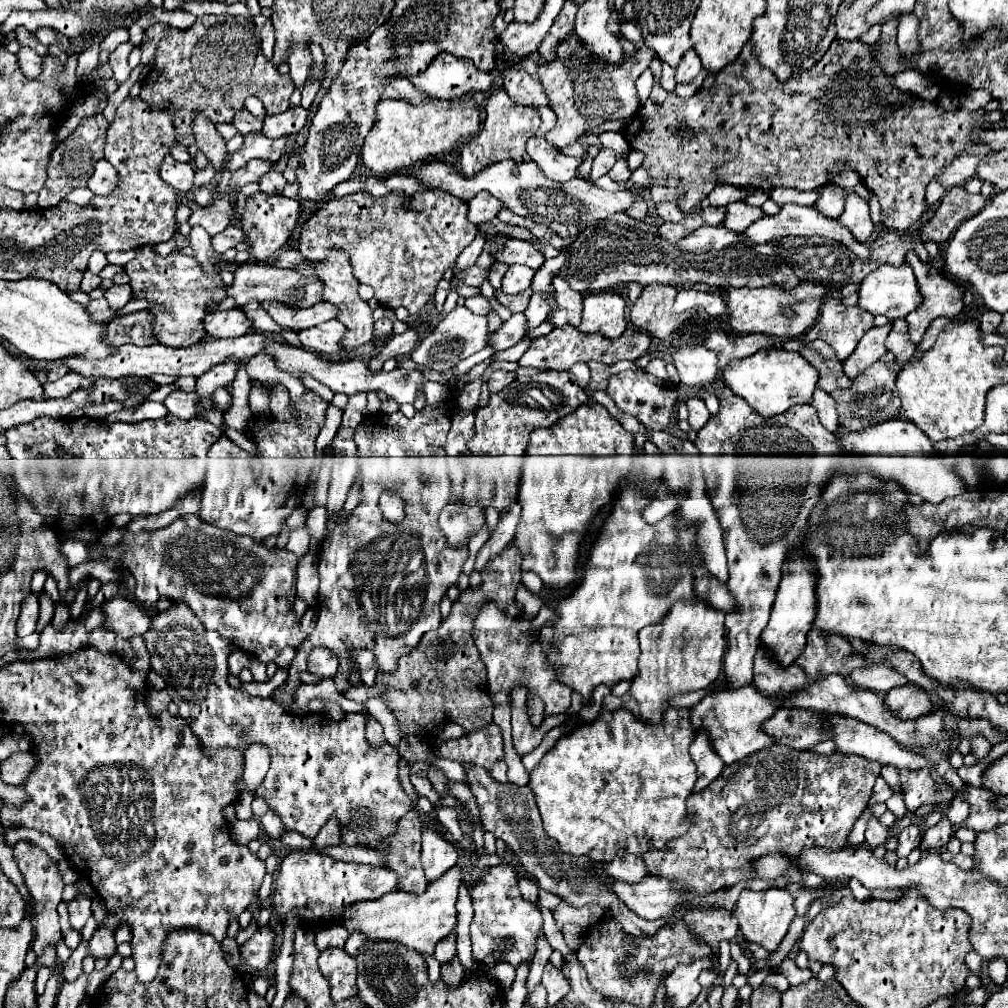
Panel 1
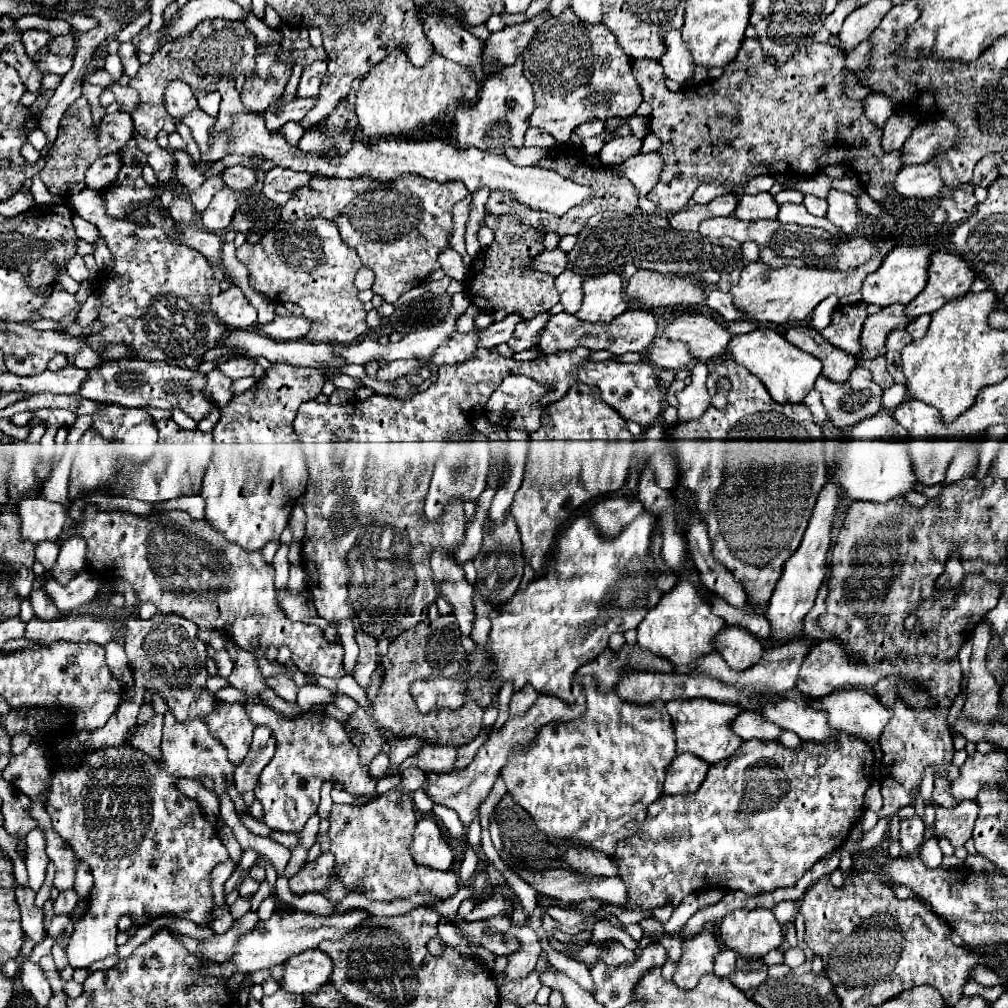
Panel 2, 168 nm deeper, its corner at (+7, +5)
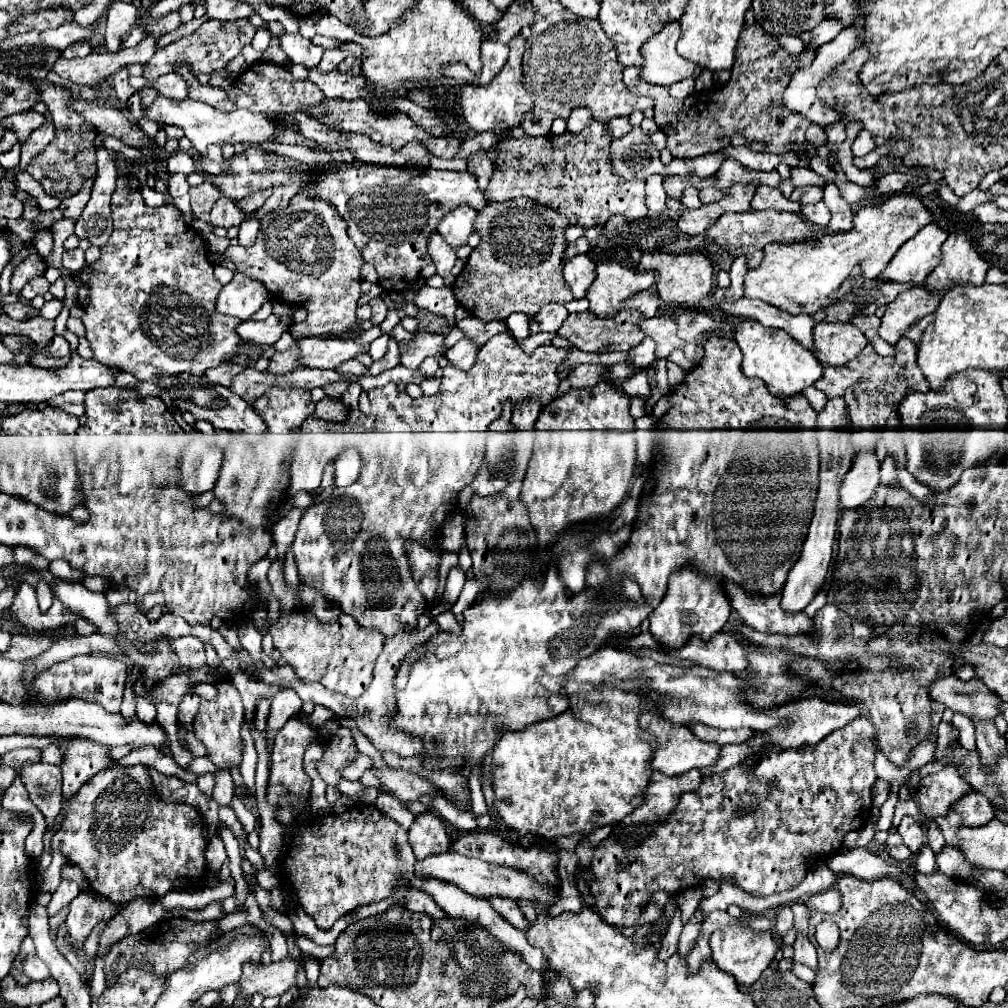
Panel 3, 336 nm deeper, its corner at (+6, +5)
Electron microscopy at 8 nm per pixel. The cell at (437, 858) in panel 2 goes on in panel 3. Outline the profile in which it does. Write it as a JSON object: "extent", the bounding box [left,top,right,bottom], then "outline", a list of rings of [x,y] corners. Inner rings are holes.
{"extent":[407,812,449,860],"outline":[[[423,812],[415,816],[415,822],[407,830],[407,834],[417,860],[425,860],[431,854],[441,854],[449,850],[449,836],[445,824],[433,812]]]}

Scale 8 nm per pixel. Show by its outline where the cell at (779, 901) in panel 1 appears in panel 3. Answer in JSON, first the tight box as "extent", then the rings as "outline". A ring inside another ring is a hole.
{"extent":[711,924,779,986],"outline":[[[733,924],[711,934],[711,950],[713,950],[711,960],[719,970],[733,974],[739,984],[751,986],[755,980],[759,980],[761,972],[773,962],[775,952],[779,948],[771,932],[757,934],[757,932],[751,932],[751,928],[747,928],[745,924]]]}

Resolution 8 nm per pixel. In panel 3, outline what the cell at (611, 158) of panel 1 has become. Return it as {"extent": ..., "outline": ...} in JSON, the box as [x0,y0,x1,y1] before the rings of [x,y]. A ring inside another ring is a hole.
{"extent":[609,126,665,180],"outline":[[[639,126],[611,142],[609,160],[613,172],[625,180],[645,180],[651,174],[665,176],[665,164],[659,160],[659,148],[651,142],[649,136],[643,134]]]}

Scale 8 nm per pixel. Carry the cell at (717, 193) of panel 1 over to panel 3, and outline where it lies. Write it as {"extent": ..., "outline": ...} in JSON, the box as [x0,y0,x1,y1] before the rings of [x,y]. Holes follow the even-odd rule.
{"extent":[681,188,701,208],"outline":[[[687,188],[683,190],[683,198],[681,198],[681,204],[685,208],[699,208],[701,206],[701,200],[699,200],[699,190],[697,188]]]}

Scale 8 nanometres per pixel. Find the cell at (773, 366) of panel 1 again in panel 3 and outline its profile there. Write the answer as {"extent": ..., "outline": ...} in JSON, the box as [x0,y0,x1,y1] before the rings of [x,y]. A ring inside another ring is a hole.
{"extent":[735,320,823,396],"outline":[[[743,320],[735,328],[735,340],[743,352],[741,372],[745,376],[761,378],[767,384],[769,392],[775,396],[799,394],[803,388],[813,386],[823,374],[821,362],[783,330],[767,328],[757,320]]]}

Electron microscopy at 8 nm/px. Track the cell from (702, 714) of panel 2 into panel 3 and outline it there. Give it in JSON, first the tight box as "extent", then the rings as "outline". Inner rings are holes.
{"extent":[639,712,719,776],"outline":[[[645,712],[639,718],[639,726],[657,738],[657,748],[655,748],[655,758],[651,760],[651,768],[663,772],[665,776],[677,776],[693,768],[705,768],[705,766],[711,766],[719,758],[719,746],[695,740],[695,736],[691,736],[691,732],[687,732],[683,724],[671,724],[667,720],[659,720],[655,712],[651,712],[651,716],[647,716]]]}

